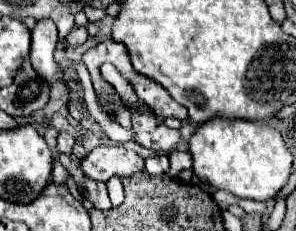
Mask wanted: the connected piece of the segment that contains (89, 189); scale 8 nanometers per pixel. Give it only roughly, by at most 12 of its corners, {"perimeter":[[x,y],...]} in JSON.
{"perimeter":[[84,177],[82,197],[96,209],[112,207],[106,185]]}

